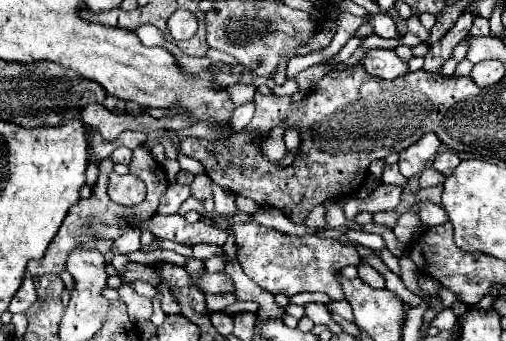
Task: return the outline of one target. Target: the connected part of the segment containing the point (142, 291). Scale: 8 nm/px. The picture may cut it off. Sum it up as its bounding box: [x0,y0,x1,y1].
[129,281,159,299]

